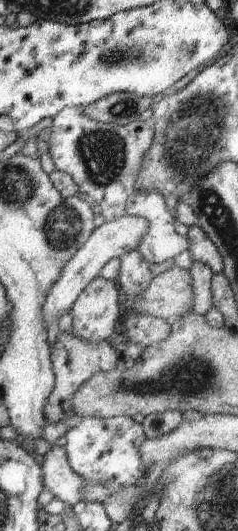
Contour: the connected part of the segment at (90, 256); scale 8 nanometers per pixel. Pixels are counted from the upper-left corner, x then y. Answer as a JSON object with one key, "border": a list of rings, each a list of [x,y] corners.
{"border":[[[123,216],[117,220],[105,221],[101,226],[95,227],[89,240],[65,264],[65,268],[61,270],[61,276],[47,294],[45,304],[43,304],[43,318],[45,318],[47,329],[57,318],[70,312],[81,291],[85,290],[85,286],[93,278],[100,276],[101,269],[109,260],[120,259],[125,254],[137,250],[137,246],[141,244],[141,238],[145,238],[147,230],[149,230],[149,222],[141,216]]]}

